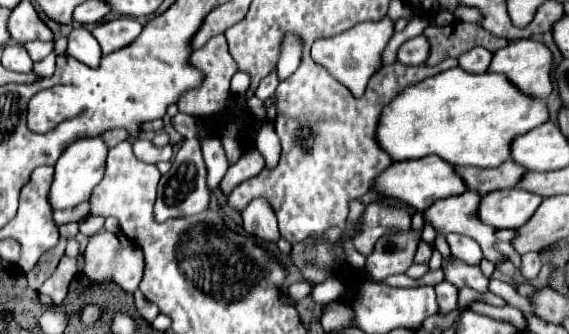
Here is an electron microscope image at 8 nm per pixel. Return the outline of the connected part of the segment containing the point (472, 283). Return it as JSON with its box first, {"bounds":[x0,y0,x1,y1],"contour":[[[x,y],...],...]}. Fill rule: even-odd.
{"bounds":[442,257,488,293],"contour":[[[456,257],[442,259],[444,279],[454,283],[456,287],[472,287],[480,293],[488,291],[488,279],[482,275],[478,265],[468,265]]]}

